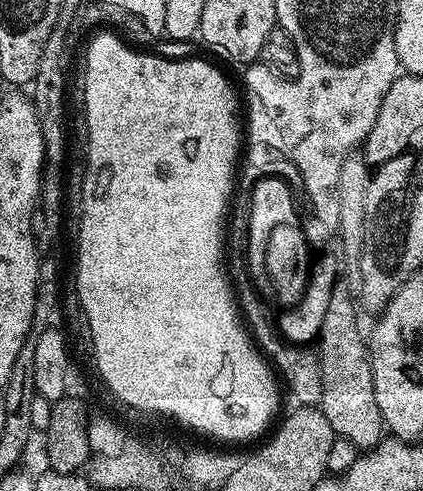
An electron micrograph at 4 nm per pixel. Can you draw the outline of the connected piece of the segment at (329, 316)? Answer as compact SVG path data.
M337 279L331 293L329 309L318 333L318 361L323 379L323 395L320 411L327 415L334 434L338 438L348 439L358 450L368 451L383 437L379 403L375 403L375 383L371 375L370 357L367 354L366 340L359 339L359 329L350 313L355 302L349 298L349 289Z

